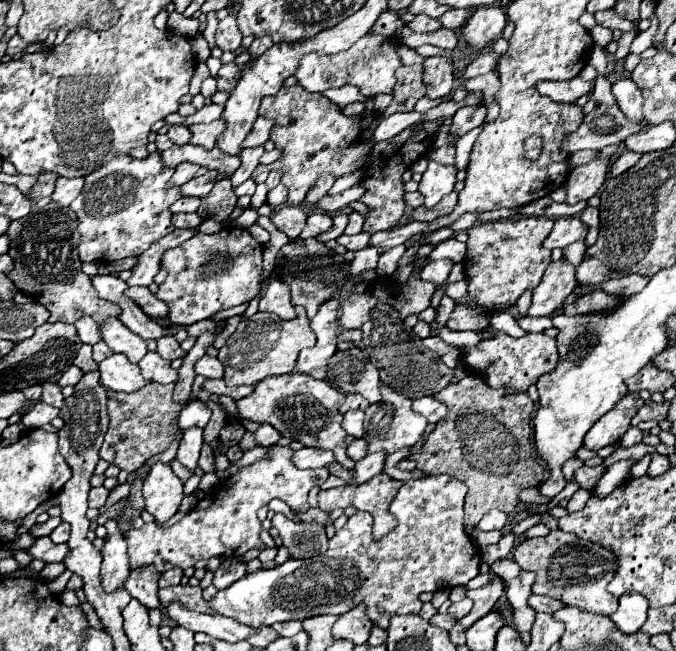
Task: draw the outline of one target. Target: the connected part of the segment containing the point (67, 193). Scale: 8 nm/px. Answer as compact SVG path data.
M58 177L54 183L54 193L52 193L52 201L68 207L78 193L82 191L84 181L82 179L66 179L66 177Z

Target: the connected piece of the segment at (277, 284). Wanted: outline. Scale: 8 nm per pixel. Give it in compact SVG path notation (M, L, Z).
M272 279L266 295L260 299L260 311L278 315L280 319L294 319L294 305L290 303L290 289L280 279Z

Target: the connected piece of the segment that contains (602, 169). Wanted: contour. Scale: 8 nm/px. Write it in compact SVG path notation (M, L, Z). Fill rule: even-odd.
M600 155L586 165L574 167L564 183L566 203L576 205L578 201L588 201L592 195L596 195L606 179L606 171L608 171L608 159L602 159Z

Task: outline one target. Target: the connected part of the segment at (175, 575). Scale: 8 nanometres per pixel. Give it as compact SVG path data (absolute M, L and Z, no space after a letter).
M174 567L174 569L170 569L170 571L166 571L166 573L162 573L162 575L160 575L158 585L160 585L160 587L168 587L168 585L180 585L182 575L184 575L184 573L182 573L178 567Z

